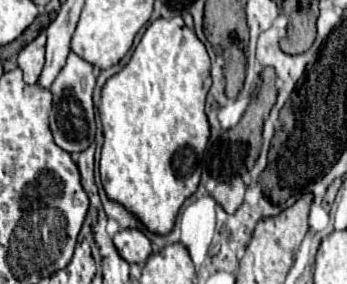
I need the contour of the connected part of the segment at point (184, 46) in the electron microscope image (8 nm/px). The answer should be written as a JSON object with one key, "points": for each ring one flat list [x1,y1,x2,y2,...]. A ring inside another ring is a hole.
{"points":[[181,17,153,21,127,65,103,85,99,103,105,135,99,161,103,189,153,233,167,235,185,199,197,191,199,157,209,139,205,117,209,87,207,49]]}

